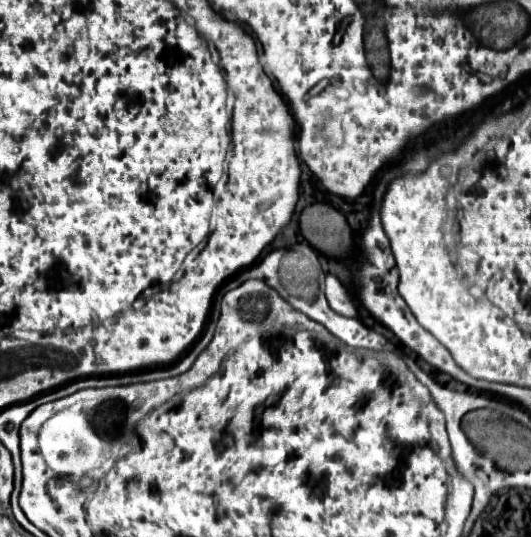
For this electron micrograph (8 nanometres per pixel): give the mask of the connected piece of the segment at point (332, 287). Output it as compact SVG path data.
M327 275L325 277L325 297L329 307L345 317L355 317L357 315L357 307L355 307L355 299L353 295L345 289L345 285L335 277L335 275Z

